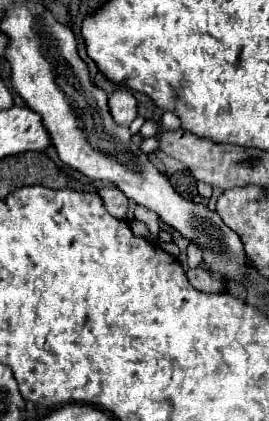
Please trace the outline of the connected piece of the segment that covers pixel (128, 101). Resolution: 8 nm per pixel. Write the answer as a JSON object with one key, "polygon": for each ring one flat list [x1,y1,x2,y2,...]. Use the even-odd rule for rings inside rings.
{"polygon":[[118,88,112,94,108,94,108,106,110,106,110,114,114,122,120,126,130,126,130,122,138,116,136,100,124,88]]}

